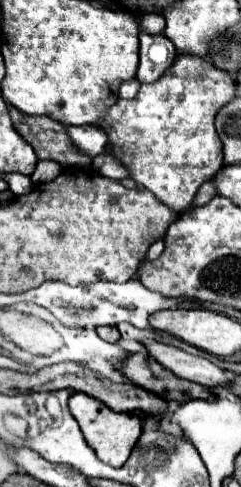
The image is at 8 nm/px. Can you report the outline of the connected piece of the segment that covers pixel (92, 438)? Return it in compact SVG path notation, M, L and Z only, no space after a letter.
M75 392L69 398L69 410L73 414L73 418L79 422L81 432L87 440L87 444L95 450L95 454L99 456L99 460L119 468L125 464L125 460L129 458L139 434L141 434L141 426L143 426L143 412L127 412L127 414L117 414L111 408L103 406L103 402L83 394L83 392Z

